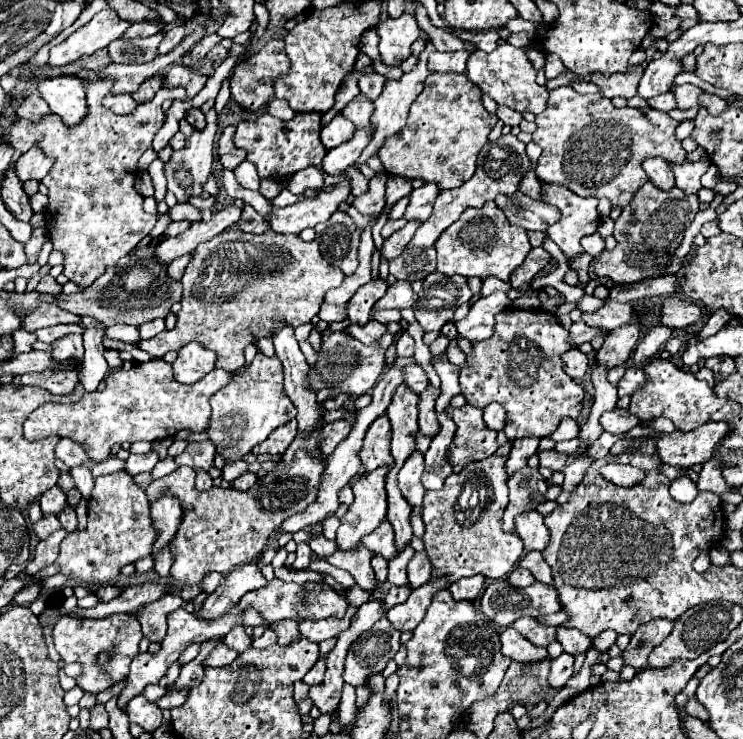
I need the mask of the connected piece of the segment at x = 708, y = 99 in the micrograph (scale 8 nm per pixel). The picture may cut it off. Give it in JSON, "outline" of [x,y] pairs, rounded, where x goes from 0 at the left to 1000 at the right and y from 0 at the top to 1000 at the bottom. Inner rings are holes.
{"outline":[[[949,129],[949,131],[943,131],[941,134],[941,142],[949,145],[957,156],[976,153],[976,137],[970,131],[965,131],[965,129]]]}

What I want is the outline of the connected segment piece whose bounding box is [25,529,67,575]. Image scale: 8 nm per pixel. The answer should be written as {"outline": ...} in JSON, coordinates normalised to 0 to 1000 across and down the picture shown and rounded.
{"outline":[[[79,716],[79,719],[74,719],[69,727],[63,727],[61,732],[52,732],[52,737],[50,737],[50,743],[47,743],[47,754],[42,756],[42,762],[36,765],[34,773],[36,773],[39,778],[47,778],[50,773],[66,767],[66,765],[77,756],[77,751],[79,751],[79,735],[82,735],[87,727],[90,727],[90,719],[87,719],[87,716]]]}

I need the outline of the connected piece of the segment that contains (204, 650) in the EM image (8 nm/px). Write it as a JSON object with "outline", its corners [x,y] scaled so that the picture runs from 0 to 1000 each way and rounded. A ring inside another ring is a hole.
{"outline":[[[289,865],[289,867],[279,867],[279,870],[273,870],[271,873],[271,881],[268,881],[268,886],[265,889],[248,899],[244,903],[241,916],[236,923],[236,928],[238,930],[253,930],[258,931],[268,927],[273,920],[275,905],[271,897],[275,892],[284,884],[284,878],[289,878],[292,876],[292,870],[297,870],[300,865]]]}

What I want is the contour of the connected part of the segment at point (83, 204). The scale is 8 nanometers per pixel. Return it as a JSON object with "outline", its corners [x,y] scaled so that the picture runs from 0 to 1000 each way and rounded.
{"outline":[[[133,110],[117,118],[117,139],[120,153],[106,172],[87,172],[77,156],[63,156],[63,161],[52,166],[42,166],[36,161],[26,161],[17,175],[12,194],[23,204],[36,204],[39,199],[55,199],[63,212],[74,215],[66,237],[55,245],[66,256],[66,280],[63,280],[63,307],[69,329],[77,340],[85,342],[85,372],[96,380],[117,388],[122,386],[144,361],[152,361],[163,348],[168,348],[201,313],[206,310],[211,294],[192,286],[192,267],[182,258],[182,234],[184,234],[184,215],[203,199],[206,185],[219,169],[219,147],[217,139],[222,134],[245,134],[252,129],[249,118],[222,118],[214,120],[203,139],[190,139],[176,156],[155,156],[144,145],[139,145],[139,131],[147,126],[149,112]]]}

